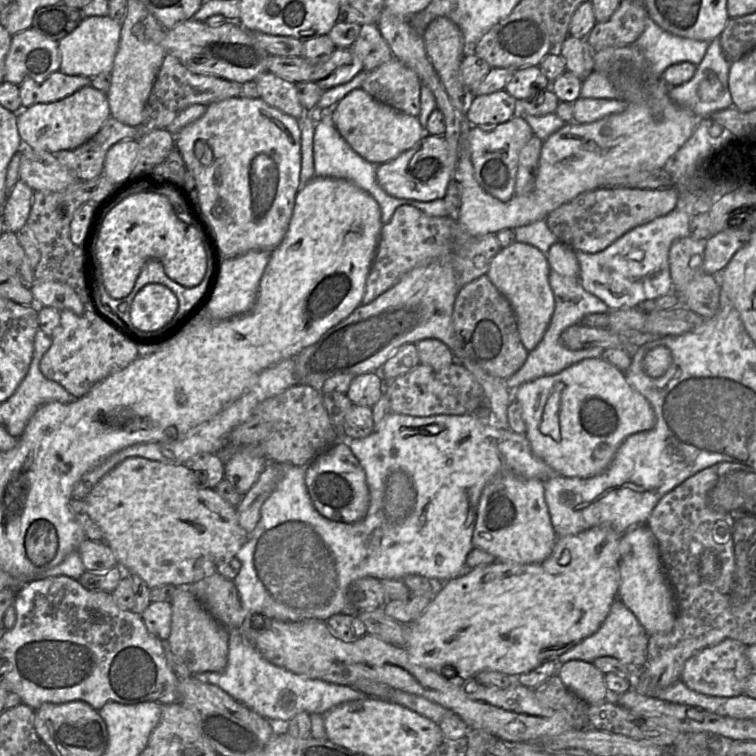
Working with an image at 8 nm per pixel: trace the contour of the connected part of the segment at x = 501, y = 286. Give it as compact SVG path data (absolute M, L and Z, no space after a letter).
M515 241L500 249L486 273L491 283L509 301L516 317L520 340L529 352L542 340L554 311L554 296L548 280L550 270L546 254L532 245Z

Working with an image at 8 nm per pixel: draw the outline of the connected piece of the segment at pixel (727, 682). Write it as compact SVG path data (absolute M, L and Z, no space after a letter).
M724 639L720 643L704 648L690 657L684 664L680 680L688 688L698 693L735 697L743 694L748 677L754 672L746 655L746 646L733 639Z

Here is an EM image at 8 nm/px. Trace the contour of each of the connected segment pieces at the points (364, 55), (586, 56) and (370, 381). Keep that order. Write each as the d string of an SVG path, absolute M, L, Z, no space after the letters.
M376 24L361 25L359 36L350 48L362 61L365 71L372 71L394 58Z
M568 35L559 47L559 54L565 61L566 71L570 71L581 80L594 71L594 52L586 39L572 35Z
M369 372L353 378L345 394L352 404L372 408L385 394L386 382L379 372Z

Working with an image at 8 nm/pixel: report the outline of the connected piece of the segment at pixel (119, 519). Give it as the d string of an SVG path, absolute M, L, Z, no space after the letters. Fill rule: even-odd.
M141 457L127 458L101 478L84 501L88 505L90 518L100 527L105 543L114 553L118 561L117 566L121 566L126 572L125 575L134 574L142 578L150 589L165 585L185 588L194 586L198 581L213 574L218 566L235 557L249 537L249 534L238 523L236 508L226 502L214 489L198 488L194 483L193 471L187 467L187 464L170 465Z

